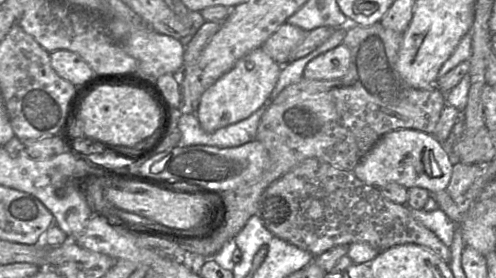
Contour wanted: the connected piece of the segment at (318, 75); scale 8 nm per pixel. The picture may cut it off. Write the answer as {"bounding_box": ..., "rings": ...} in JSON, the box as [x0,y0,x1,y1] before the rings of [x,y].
{"bounding_box":[303,43,351,80],"rings":[[[341,43],[312,61],[303,72],[303,77],[311,80],[333,80],[347,74],[351,63],[349,48]]]}

